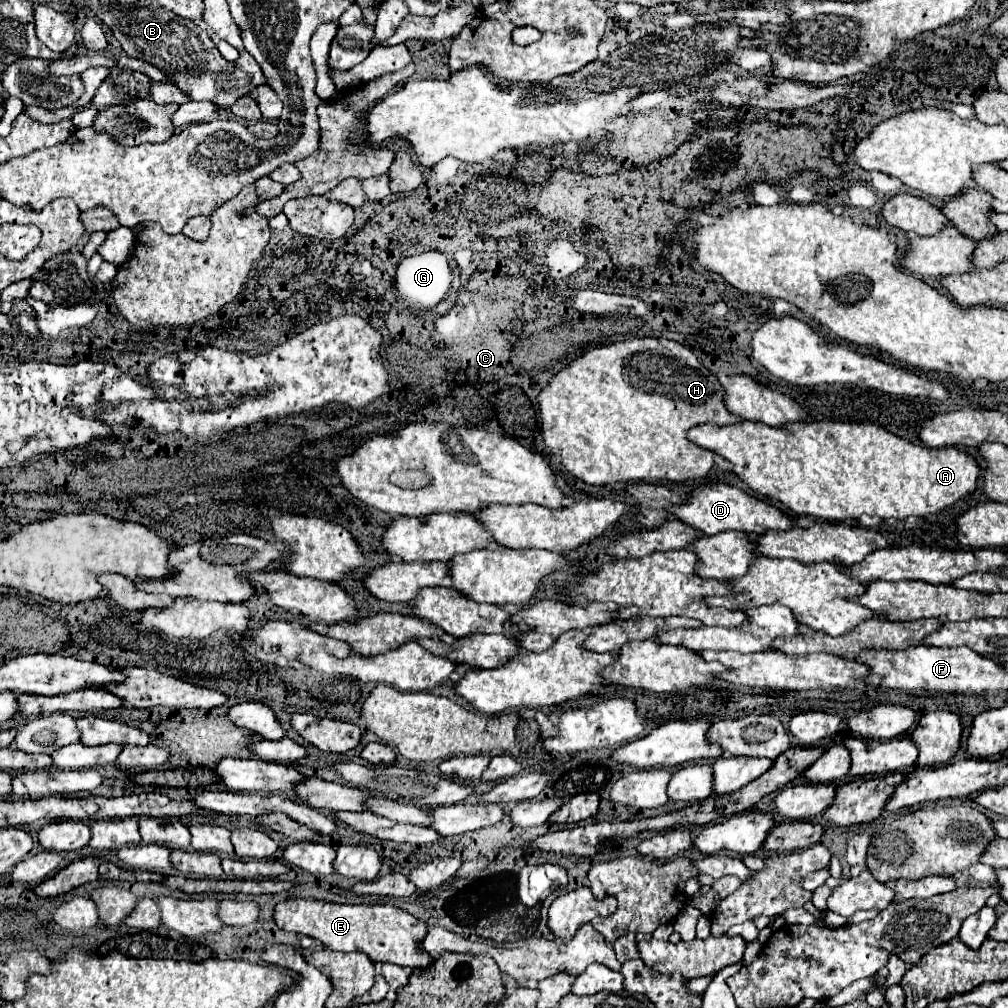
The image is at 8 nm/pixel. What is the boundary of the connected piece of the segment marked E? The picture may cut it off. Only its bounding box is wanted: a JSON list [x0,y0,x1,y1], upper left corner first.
[273,899,433,969]

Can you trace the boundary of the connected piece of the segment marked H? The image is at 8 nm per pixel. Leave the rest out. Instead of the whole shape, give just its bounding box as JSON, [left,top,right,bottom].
[537,337,743,485]

